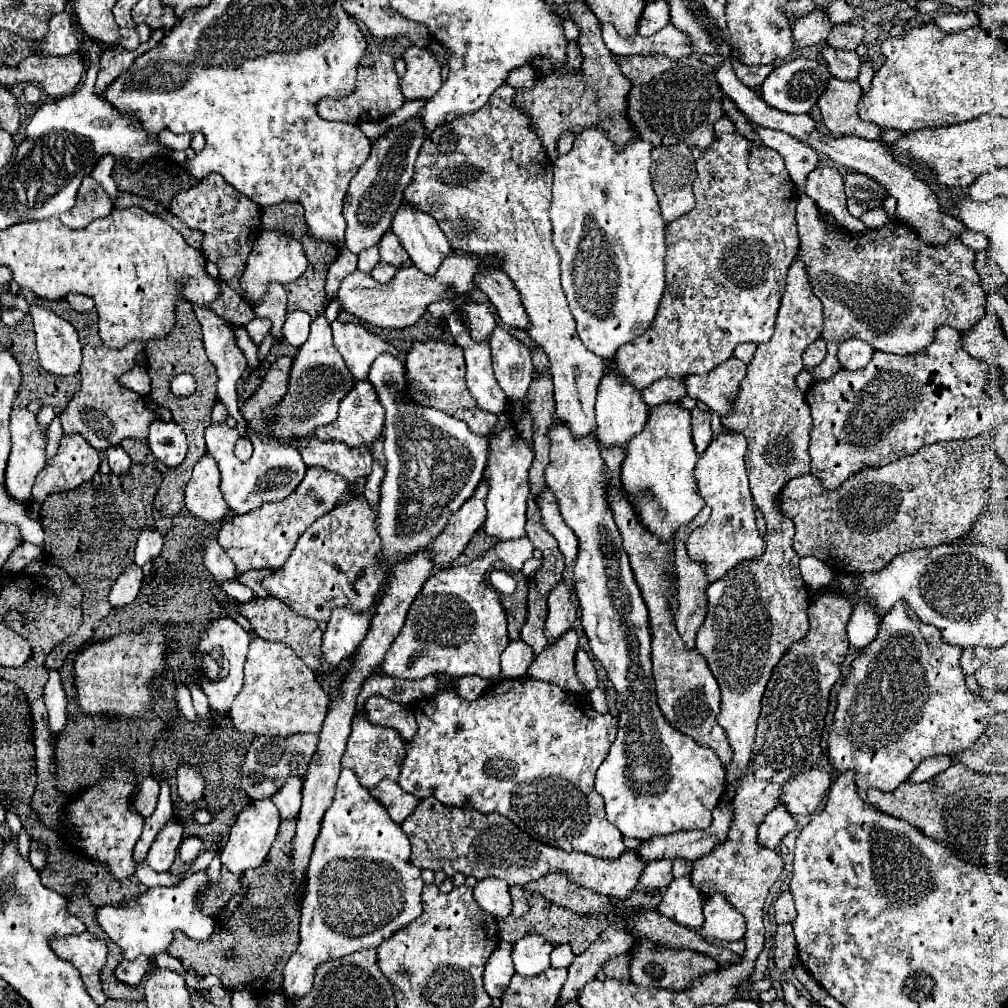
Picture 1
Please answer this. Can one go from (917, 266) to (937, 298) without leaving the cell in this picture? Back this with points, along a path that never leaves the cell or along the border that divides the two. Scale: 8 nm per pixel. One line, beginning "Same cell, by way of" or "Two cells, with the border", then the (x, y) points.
Same cell, by way of (925, 282)

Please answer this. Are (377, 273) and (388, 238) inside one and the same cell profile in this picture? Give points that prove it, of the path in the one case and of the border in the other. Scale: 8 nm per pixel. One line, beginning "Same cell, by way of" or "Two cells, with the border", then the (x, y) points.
Two cells, with the border (381, 261), (387, 262), (392, 266), (400, 267), (407, 260), (409, 260), (409, 258)

